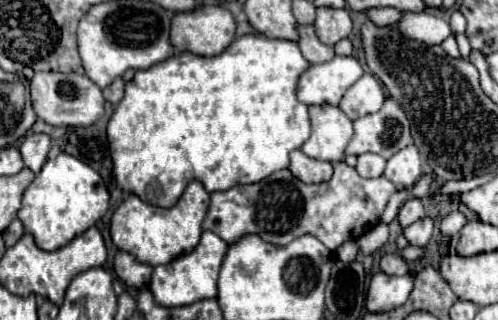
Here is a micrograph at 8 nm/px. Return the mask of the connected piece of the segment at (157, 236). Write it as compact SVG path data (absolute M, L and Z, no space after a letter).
M191 181L183 191L181 199L175 203L175 207L169 207L169 209L147 205L137 195L131 195L115 209L111 217L113 245L119 247L121 251L135 255L141 263L147 263L151 267L169 263L175 257L195 249L203 231L201 223L205 219L207 207L209 207L209 193L199 181Z

